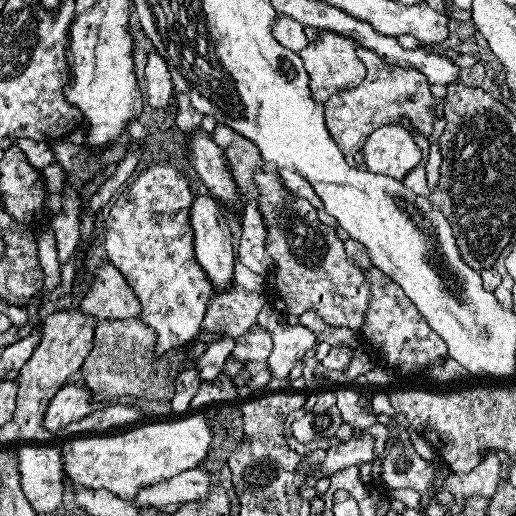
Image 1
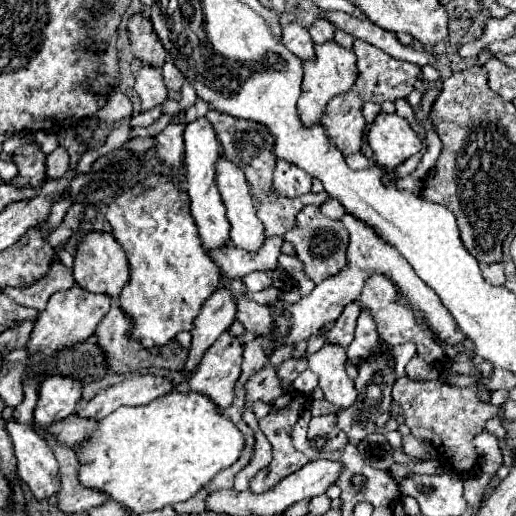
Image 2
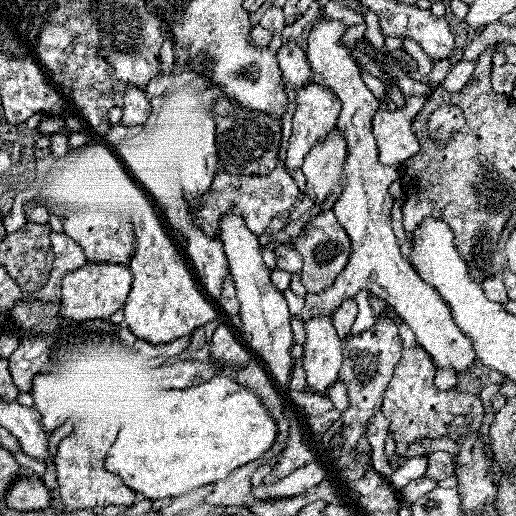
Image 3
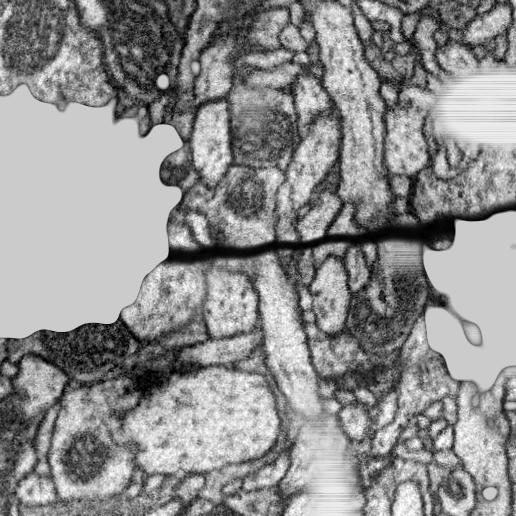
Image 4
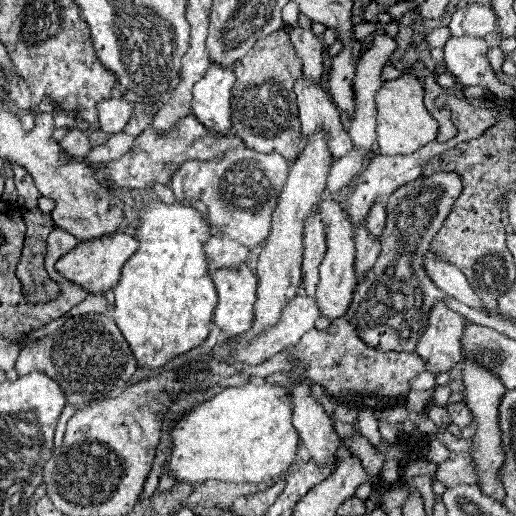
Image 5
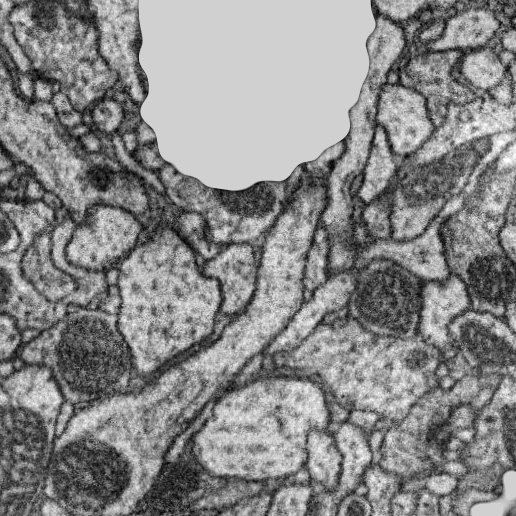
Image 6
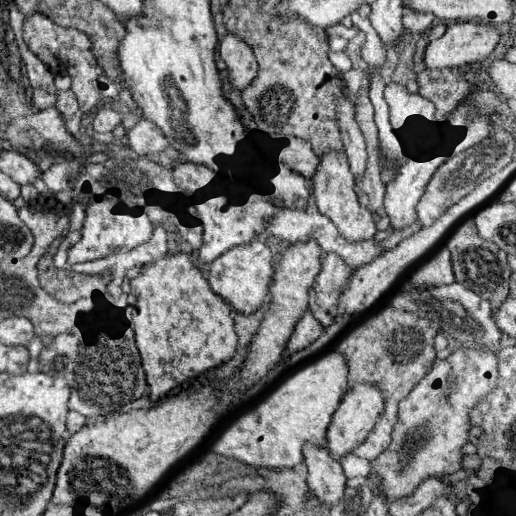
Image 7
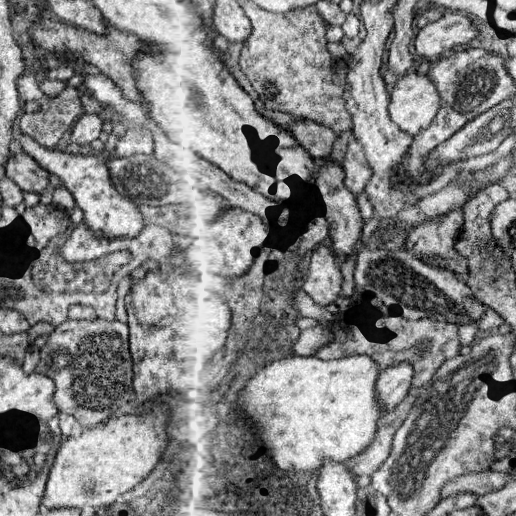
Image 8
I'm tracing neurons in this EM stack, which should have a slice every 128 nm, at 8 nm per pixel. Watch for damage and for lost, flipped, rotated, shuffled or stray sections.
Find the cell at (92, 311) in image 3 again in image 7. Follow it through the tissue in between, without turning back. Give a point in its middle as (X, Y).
(110, 227)

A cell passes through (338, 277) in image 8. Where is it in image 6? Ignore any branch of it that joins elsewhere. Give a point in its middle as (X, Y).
(317, 262)

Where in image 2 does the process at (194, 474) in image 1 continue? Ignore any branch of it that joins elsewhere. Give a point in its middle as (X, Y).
(315, 477)

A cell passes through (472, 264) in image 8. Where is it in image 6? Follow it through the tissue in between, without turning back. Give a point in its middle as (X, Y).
(471, 239)

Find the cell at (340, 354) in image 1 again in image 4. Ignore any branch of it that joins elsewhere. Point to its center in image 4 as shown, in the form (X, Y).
(360, 276)

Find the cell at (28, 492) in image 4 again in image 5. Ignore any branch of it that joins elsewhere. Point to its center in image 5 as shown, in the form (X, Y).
(49, 515)

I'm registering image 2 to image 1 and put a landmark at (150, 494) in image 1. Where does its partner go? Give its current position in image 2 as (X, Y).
(152, 508)

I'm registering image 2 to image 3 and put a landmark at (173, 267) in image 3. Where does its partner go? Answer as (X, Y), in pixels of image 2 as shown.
(159, 278)

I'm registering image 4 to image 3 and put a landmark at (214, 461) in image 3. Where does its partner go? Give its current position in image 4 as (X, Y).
(205, 452)

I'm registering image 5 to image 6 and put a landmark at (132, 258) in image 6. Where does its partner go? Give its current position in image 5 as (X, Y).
(132, 258)

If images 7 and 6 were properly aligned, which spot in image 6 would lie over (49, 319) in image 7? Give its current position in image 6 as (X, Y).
(41, 311)

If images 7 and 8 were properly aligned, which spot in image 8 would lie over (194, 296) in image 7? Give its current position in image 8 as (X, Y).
(186, 293)

